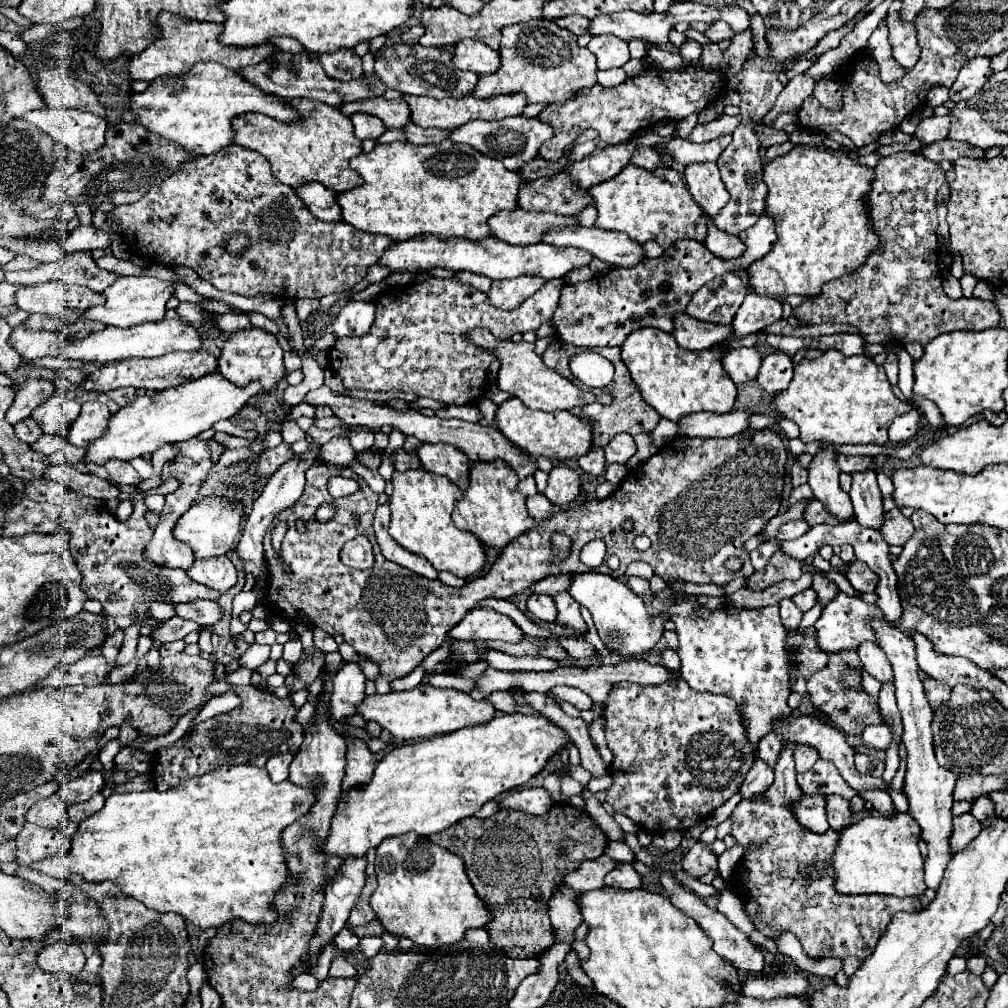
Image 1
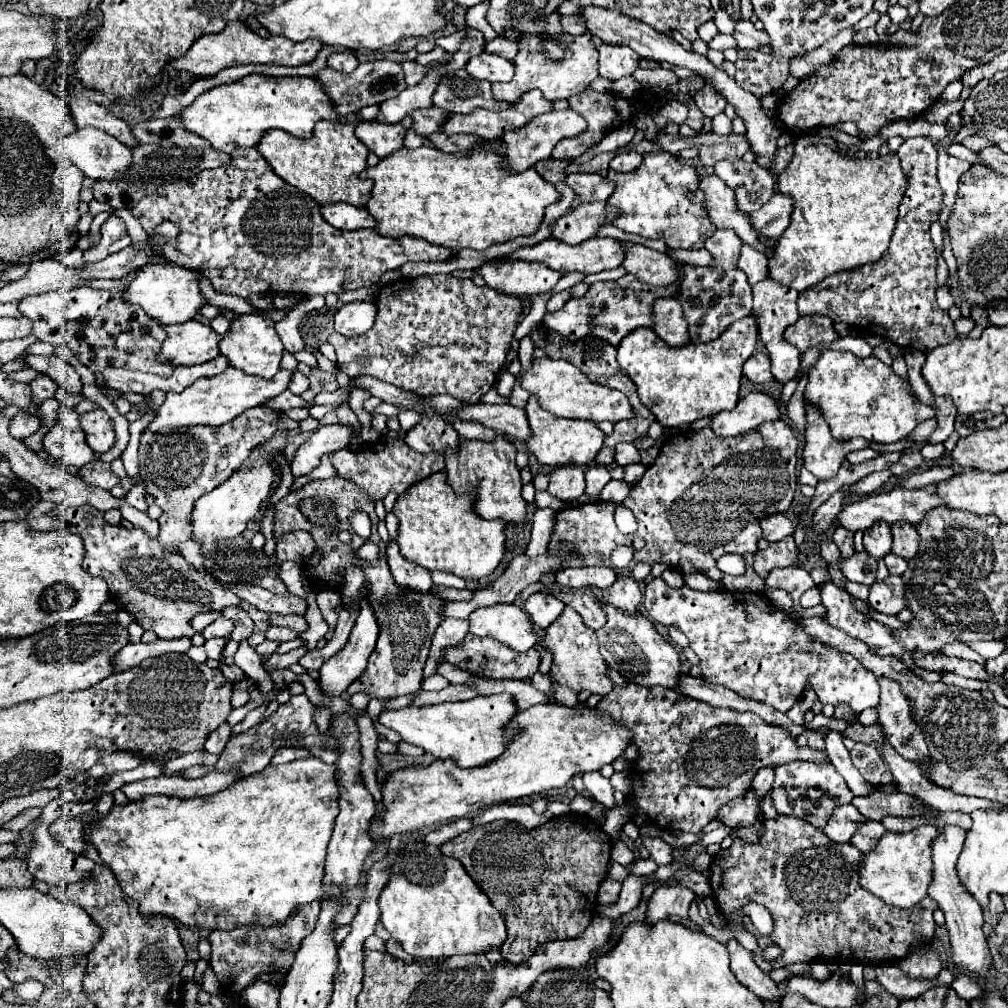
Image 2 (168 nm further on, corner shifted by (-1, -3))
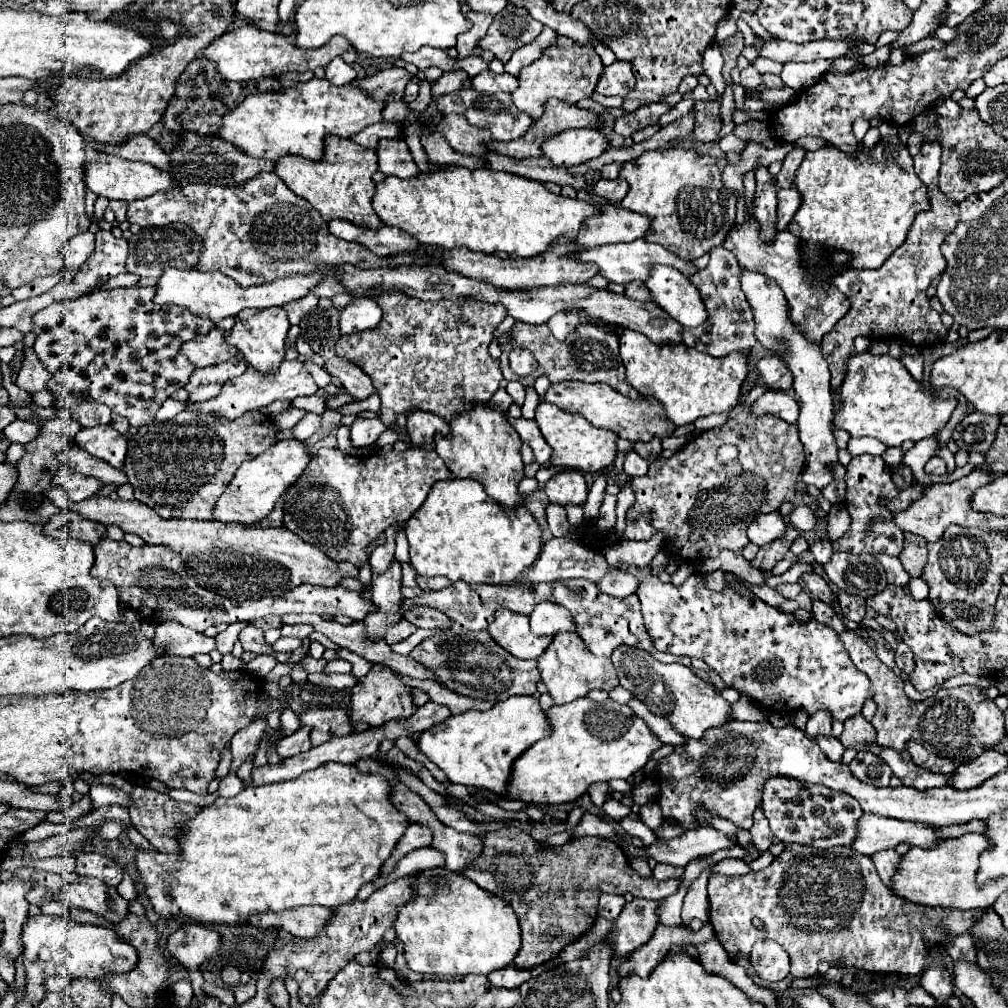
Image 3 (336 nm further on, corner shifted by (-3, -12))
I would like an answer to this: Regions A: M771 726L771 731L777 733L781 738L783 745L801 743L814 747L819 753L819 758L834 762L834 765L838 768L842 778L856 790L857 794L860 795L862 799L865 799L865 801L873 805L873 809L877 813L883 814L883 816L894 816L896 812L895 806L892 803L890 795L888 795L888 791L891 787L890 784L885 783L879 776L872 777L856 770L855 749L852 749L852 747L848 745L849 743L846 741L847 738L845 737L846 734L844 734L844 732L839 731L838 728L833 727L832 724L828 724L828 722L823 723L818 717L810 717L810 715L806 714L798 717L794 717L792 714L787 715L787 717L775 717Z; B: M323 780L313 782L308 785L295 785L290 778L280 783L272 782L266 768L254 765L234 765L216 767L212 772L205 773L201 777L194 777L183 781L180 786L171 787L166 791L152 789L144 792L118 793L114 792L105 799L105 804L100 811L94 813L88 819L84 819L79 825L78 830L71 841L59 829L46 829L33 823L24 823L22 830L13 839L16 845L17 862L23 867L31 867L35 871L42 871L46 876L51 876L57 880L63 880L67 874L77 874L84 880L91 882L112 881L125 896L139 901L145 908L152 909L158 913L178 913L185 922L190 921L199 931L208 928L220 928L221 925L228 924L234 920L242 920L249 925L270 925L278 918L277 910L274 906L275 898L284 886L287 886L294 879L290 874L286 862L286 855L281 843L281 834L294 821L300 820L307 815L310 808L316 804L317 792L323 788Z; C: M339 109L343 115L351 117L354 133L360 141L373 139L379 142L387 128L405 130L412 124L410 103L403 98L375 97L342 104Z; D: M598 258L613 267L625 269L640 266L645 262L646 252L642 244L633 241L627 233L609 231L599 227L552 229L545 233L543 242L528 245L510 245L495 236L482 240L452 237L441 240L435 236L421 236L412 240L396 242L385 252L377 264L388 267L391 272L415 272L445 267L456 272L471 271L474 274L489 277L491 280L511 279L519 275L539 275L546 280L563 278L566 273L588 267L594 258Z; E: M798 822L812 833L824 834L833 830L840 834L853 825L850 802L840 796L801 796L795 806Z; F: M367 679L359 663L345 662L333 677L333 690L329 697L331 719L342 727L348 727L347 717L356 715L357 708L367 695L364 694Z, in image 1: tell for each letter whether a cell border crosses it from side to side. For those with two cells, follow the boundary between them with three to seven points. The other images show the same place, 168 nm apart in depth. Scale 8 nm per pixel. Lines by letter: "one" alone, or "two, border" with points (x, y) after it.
A: two, border (857, 792), (860, 789), (872, 788), (882, 788), (887, 792)
B: two, border (70, 841), (70, 846), (66, 852), (46, 856), (29, 866)
C: two, border (350, 116), (355, 112), (373, 114), (387, 127)
D: two, border (543, 242), (557, 246), (582, 248), (594, 257)
E: two, border (825, 796), (826, 815), (831, 829)
F: one

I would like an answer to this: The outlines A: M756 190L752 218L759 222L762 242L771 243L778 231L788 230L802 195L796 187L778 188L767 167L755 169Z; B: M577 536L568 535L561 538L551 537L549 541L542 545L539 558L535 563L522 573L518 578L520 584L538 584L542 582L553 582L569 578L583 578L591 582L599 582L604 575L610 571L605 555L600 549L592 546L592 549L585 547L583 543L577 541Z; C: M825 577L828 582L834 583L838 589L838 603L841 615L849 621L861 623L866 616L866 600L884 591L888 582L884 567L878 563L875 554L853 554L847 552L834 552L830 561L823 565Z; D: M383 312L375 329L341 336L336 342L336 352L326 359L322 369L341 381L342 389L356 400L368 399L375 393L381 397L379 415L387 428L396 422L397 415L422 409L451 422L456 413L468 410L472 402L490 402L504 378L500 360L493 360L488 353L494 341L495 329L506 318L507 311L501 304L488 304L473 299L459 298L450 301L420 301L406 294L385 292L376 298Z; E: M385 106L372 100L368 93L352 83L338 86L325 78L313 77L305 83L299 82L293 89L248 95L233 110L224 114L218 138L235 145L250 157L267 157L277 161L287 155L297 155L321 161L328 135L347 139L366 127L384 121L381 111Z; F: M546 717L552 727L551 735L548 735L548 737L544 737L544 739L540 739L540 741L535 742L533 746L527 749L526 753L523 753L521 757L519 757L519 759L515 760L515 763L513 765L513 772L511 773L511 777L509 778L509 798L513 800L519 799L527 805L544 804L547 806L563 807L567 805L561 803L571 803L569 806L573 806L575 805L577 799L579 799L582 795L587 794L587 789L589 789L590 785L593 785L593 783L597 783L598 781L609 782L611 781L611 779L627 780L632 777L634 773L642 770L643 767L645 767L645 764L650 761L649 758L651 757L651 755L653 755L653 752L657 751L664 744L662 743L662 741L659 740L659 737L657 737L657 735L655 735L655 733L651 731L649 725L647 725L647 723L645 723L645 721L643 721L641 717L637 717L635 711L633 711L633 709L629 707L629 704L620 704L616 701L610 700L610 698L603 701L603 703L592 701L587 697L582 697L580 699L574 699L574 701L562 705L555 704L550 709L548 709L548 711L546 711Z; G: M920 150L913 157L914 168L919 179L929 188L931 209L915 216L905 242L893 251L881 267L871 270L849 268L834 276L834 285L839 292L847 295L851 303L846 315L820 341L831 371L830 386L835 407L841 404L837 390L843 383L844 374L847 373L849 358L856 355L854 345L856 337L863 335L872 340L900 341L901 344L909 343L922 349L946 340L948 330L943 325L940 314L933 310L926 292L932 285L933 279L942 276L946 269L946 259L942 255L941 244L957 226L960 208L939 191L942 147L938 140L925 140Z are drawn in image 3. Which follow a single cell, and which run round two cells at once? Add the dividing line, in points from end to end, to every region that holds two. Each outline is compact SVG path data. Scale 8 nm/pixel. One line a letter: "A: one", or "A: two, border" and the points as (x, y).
A: two, border (778, 188), (776, 192), (777, 205), (775, 217), (777, 231)
B: one
C: two, border (839, 590), (858, 594), (866, 599)
D: two, border (335, 354), (344, 359), (352, 360), (371, 379), (372, 386), (376, 392)
E: one
F: one
G: one

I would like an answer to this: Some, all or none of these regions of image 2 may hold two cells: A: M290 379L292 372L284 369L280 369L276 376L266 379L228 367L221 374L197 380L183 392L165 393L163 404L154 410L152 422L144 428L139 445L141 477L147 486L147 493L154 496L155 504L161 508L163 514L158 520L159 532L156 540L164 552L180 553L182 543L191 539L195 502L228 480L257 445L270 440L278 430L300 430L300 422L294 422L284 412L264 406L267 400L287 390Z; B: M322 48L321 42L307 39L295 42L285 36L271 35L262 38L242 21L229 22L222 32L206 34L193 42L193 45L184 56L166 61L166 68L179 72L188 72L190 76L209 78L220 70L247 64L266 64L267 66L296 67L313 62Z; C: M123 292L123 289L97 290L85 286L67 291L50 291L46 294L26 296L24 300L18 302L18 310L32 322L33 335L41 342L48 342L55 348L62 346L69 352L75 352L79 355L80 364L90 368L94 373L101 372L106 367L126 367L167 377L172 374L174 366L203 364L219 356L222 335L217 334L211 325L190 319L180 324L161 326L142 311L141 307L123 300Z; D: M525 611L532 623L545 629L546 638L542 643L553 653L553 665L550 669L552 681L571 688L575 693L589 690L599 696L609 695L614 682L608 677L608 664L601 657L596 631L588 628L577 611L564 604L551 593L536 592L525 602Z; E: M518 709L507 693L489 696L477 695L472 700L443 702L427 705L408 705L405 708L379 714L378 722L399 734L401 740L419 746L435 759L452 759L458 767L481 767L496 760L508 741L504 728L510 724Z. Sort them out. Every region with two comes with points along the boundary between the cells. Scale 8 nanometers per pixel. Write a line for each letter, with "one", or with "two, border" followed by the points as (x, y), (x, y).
A: two, border (263, 405), (245, 409), (219, 426), (198, 424), (160, 432), (144, 431)
B: one
C: two, border (164, 326), (165, 336), (160, 345), (158, 358), (174, 365)
D: two, border (566, 605), (557, 617), (546, 629)
E: one

